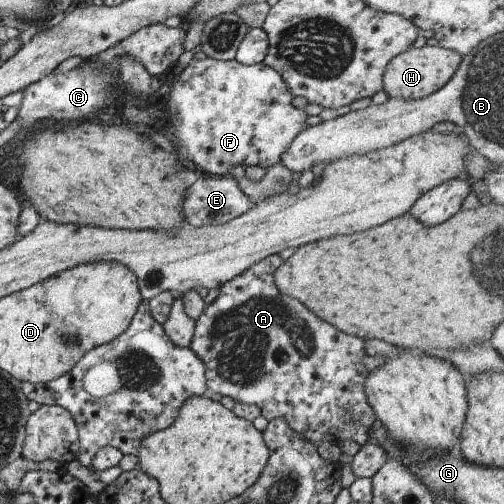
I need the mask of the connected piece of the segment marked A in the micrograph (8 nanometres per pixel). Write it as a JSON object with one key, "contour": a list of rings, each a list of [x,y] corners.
{"contour":[[[280,255],[268,256],[264,260],[254,264],[252,268],[249,268],[244,274],[236,276],[230,280],[226,281],[220,287],[220,294],[218,297],[212,301],[210,304],[205,304],[204,310],[200,315],[200,318],[195,320],[195,333],[194,338],[192,338],[192,344],[190,348],[200,356],[200,360],[203,360],[206,364],[206,380],[208,380],[208,395],[218,392],[222,396],[230,396],[235,402],[242,402],[244,404],[256,405],[261,410],[261,415],[267,418],[269,421],[275,418],[281,418],[289,422],[291,427],[299,434],[305,434],[306,439],[308,439],[312,444],[318,445],[322,442],[337,443],[344,442],[344,440],[354,440],[358,444],[363,445],[369,441],[368,433],[372,429],[376,415],[374,414],[372,405],[366,396],[366,391],[364,390],[364,380],[368,376],[368,370],[366,366],[362,363],[362,358],[364,358],[364,342],[356,336],[348,336],[344,332],[338,332],[336,328],[330,328],[330,324],[322,322],[318,316],[312,316],[312,312],[302,306],[300,300],[280,294],[280,290],[274,282],[274,272],[280,268],[280,265],[284,262]]]}

